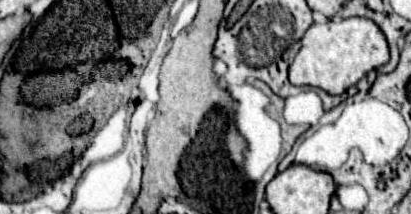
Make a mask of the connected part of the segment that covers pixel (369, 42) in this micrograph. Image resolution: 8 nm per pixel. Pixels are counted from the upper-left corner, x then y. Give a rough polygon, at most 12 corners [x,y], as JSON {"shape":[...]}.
{"shape":[[368,18],[312,24],[294,86],[344,94],[390,58]]}

